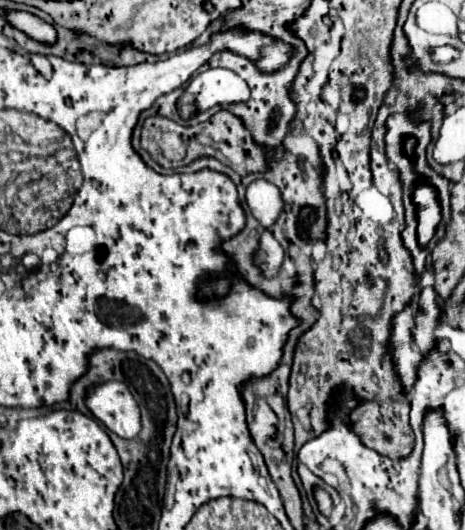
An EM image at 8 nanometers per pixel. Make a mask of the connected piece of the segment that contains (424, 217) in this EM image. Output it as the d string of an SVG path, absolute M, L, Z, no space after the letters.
M420 180L412 200L418 208L418 240L420 240L420 246L426 246L440 224L438 192L432 186L428 186L424 180Z

